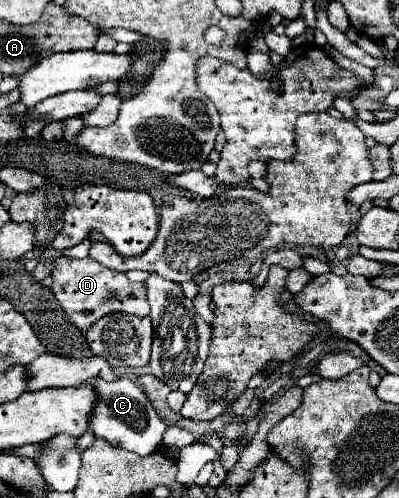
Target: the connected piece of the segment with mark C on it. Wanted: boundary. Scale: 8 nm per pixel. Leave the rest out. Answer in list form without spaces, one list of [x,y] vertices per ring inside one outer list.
[[[95,376],[81,384],[91,386],[97,392],[95,408],[89,414],[89,426],[97,438],[103,438],[109,444],[117,444],[129,452],[139,454],[139,456],[147,456],[161,446],[163,432],[167,430],[167,424],[157,416],[155,408],[151,406],[151,402],[143,394],[143,390],[133,380],[119,378],[115,382],[105,382]]]

